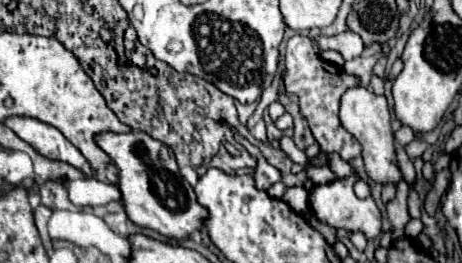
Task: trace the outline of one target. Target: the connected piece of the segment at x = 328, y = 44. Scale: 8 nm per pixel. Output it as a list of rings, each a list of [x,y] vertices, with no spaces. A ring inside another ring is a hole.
[[[344,31],[344,33],[338,33],[338,35],[332,35],[332,37],[326,37],[326,35],[316,35],[312,37],[312,43],[320,49],[320,51],[338,51],[344,61],[350,61],[354,57],[360,57],[362,51],[364,51],[364,43],[358,35],[354,35],[354,31]]]

